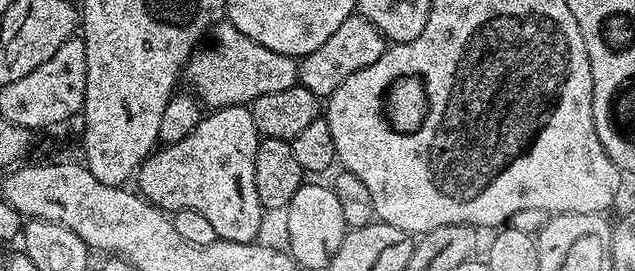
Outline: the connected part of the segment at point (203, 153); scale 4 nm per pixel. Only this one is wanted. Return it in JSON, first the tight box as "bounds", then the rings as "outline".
{"bounds":[139,106,265,243],"outline":[[[247,106],[222,107],[205,114],[182,141],[153,150],[140,165],[139,194],[153,205],[169,203],[172,209],[190,207],[200,211],[214,225],[217,236],[240,243],[253,242],[265,211],[254,181],[254,157],[261,134]]]}

